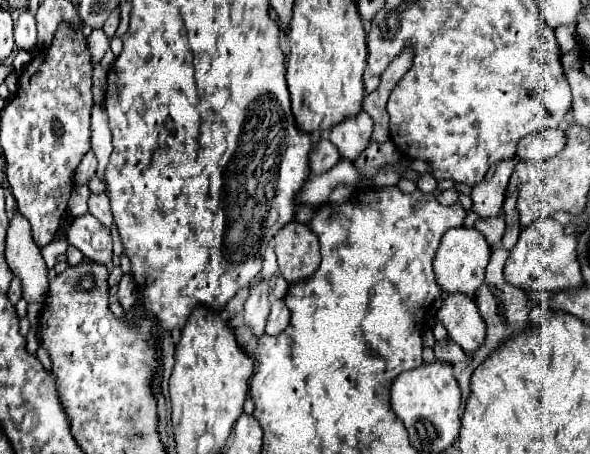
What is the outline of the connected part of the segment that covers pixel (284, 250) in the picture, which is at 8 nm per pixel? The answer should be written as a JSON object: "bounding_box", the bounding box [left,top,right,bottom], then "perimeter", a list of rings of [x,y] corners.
{"bounding_box":[275,221,321,283],"perimeter":[[[291,221],[277,231],[275,253],[279,271],[287,283],[309,279],[321,261],[317,235],[299,221]]]}

